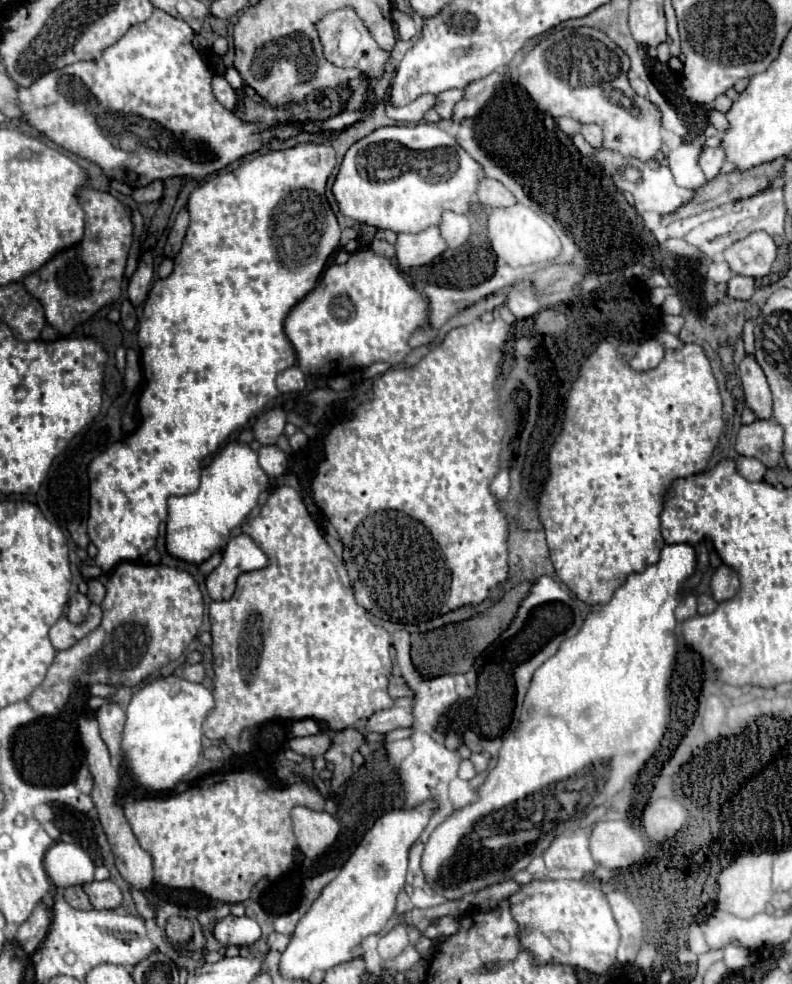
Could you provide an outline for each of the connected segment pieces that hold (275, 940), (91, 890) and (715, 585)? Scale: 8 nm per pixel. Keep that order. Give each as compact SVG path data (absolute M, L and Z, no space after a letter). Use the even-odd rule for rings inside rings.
M273 932L267 938L267 944L271 946L271 950L279 950L279 952L283 952L283 948L287 948L289 942L291 942L291 936L285 936L285 934L279 934L279 932Z
M111 880L85 884L83 890L87 892L93 908L113 910L113 908L119 908L123 904L123 894L121 894L121 890Z
M721 564L717 568L717 572L713 574L713 578L711 578L713 598L717 602L725 602L725 600L731 600L737 590L739 590L739 576L737 576L737 572L733 568Z

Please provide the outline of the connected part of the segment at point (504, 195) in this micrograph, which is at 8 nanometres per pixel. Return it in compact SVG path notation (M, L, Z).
M485 178L479 182L477 196L479 196L479 202L489 208L505 208L511 204L517 204L515 196L511 196L511 192L503 188L499 180L493 180L493 178Z

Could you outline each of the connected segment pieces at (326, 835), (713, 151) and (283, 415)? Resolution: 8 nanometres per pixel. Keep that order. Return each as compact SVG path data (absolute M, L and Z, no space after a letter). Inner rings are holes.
M297 806L291 810L291 818L297 844L301 852L311 860L325 856L339 838L339 822L329 812L315 812Z
M705 148L701 158L699 158L699 164L701 164L707 180L713 180L719 174L723 162L725 162L723 148Z
M271 408L265 414L261 414L257 424L253 426L255 438L263 446L273 446L277 438L283 434L285 424L287 424L287 412L283 408Z

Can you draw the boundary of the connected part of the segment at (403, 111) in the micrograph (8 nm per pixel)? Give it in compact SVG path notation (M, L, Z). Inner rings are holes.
M423 94L419 96L415 102L407 104L407 106L393 106L391 102L387 102L387 116L397 120L397 122L409 122L409 124L417 124L423 114L433 108L437 96L435 94Z

